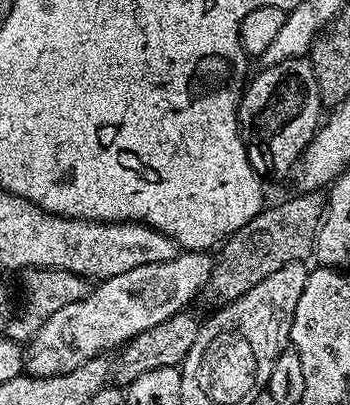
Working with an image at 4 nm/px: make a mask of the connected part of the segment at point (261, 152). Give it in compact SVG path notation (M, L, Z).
M305 57L262 66L259 71L242 91L242 101L238 103L238 128L242 131L242 144L250 169L259 176L267 174L270 178L282 178L295 167L318 133L324 114L322 97L314 70Z

